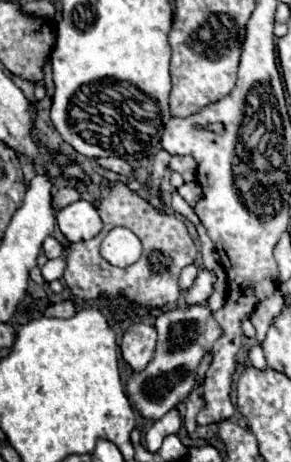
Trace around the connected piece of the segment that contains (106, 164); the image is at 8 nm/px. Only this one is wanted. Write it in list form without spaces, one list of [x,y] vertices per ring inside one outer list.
[[[112,157],[112,159],[96,159],[104,169],[110,169],[122,177],[132,177],[132,167],[128,161],[120,159],[120,157]]]

